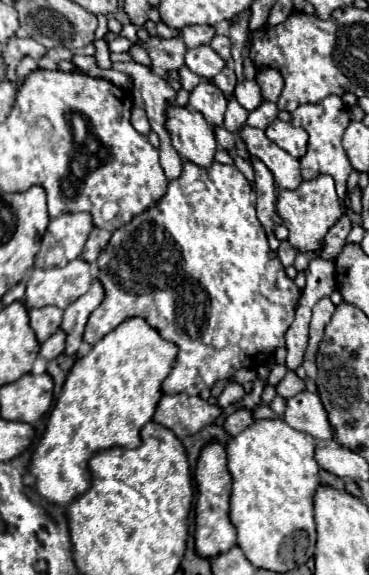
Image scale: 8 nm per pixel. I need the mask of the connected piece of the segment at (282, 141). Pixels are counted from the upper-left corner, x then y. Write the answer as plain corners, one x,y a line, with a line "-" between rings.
274,119
264,133
268,135
270,141
274,141
278,147
286,149
292,157
300,159
306,153
306,143
308,143
308,135
304,129
292,127
290,123
284,123
280,119

